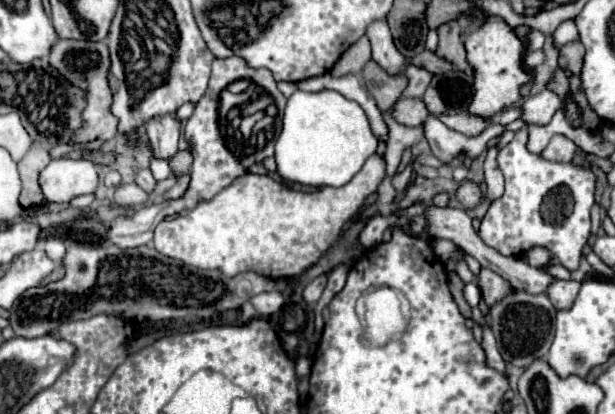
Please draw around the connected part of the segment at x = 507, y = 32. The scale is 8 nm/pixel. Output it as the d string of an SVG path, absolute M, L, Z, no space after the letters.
M486 16L476 30L464 42L468 52L468 62L474 66L474 100L470 104L472 114L480 116L494 116L520 100L520 86L530 80L530 74L522 68L524 58L524 44L514 34L514 30L498 16Z

